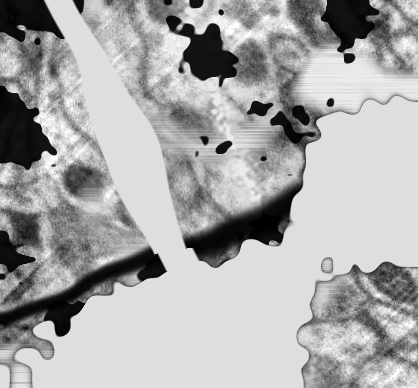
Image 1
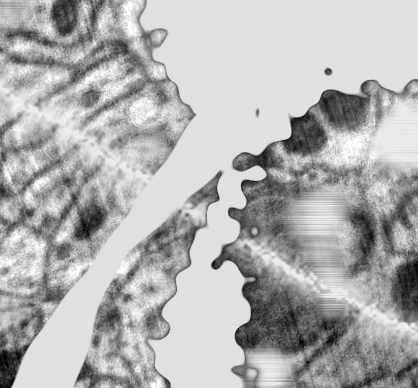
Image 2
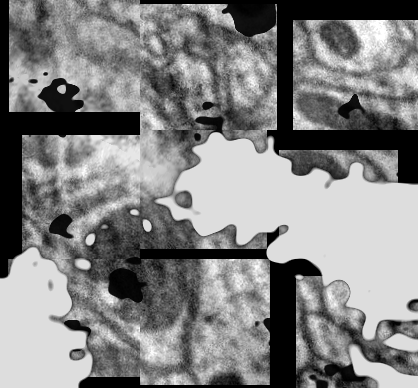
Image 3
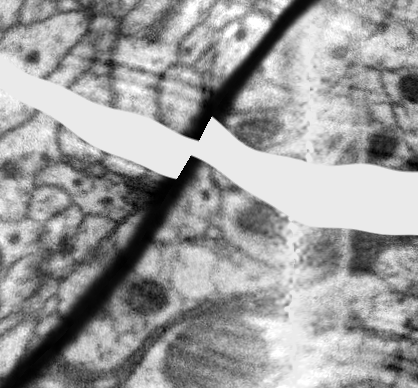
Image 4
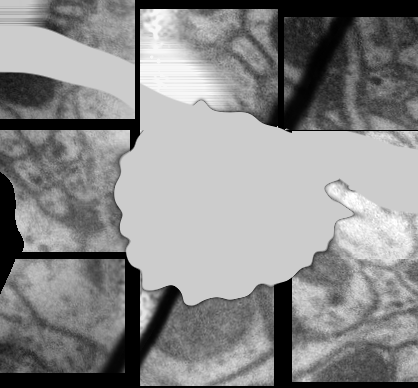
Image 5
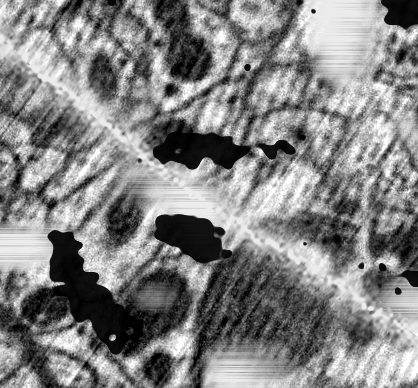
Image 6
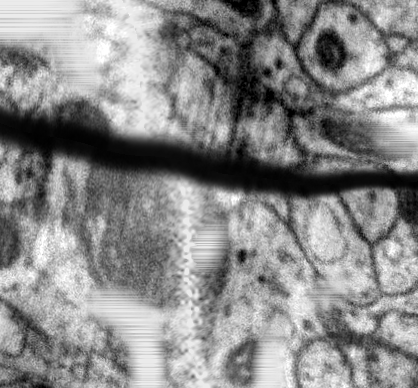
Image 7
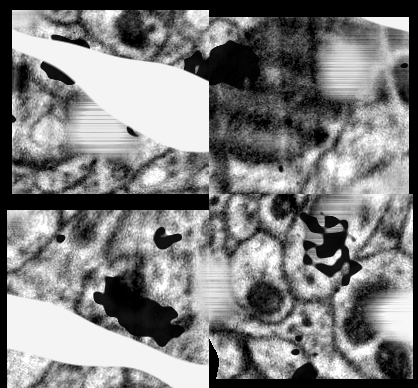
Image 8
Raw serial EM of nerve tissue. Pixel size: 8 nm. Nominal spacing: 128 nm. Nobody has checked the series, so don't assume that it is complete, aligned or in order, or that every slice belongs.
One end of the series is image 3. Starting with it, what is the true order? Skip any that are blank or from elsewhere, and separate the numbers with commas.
3, 7, 2, 8, 6, 5, 1, 4

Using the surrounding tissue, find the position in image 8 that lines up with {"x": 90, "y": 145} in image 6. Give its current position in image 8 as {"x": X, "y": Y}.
{"x": 94, "y": 164}

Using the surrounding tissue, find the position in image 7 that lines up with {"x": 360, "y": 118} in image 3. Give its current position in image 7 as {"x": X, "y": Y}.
{"x": 341, "y": 133}

